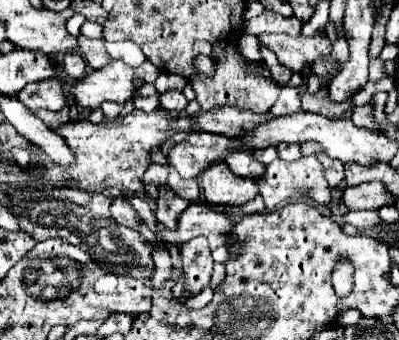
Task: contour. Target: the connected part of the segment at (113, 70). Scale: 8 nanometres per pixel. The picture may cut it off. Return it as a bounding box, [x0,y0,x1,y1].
[69,61,161,111]

